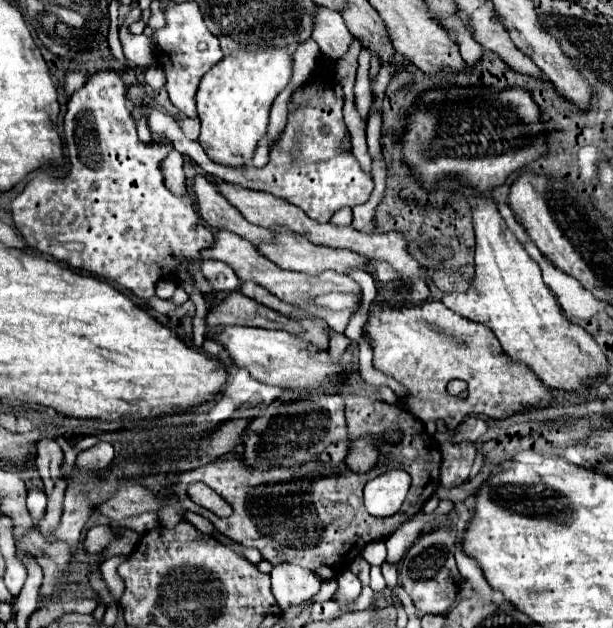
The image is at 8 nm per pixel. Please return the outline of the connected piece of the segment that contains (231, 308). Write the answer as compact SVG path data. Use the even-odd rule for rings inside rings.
M231 292L227 298L223 298L217 306L209 308L205 314L207 326L257 326L257 328L277 328L287 330L291 334L299 332L301 326L293 320L277 314L275 310L257 304L255 300L247 298L241 292Z

